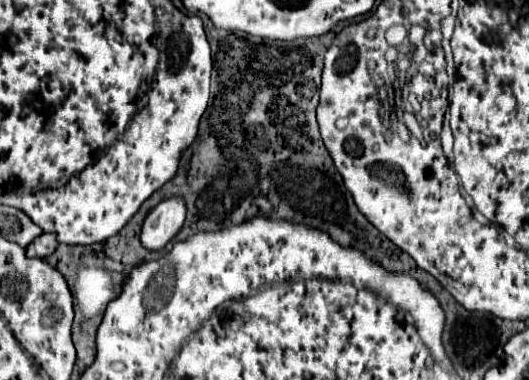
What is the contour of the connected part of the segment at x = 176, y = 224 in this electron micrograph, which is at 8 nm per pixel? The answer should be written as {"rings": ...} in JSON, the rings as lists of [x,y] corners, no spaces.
{"rings":[[[170,197],[156,205],[144,225],[142,225],[142,245],[146,249],[160,249],[164,247],[182,227],[186,219],[186,203],[182,197]]]}

